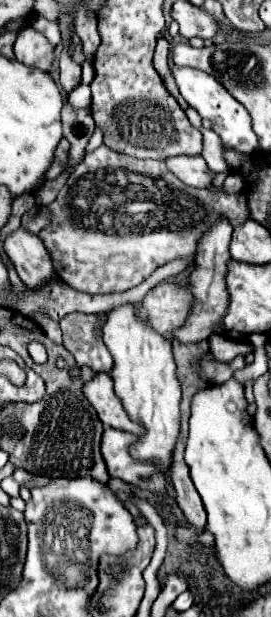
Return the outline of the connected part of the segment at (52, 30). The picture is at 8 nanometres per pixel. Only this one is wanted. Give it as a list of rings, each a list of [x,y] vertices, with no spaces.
[[[33,16],[33,18],[35,18],[35,20],[31,20],[31,26],[33,26],[35,30],[39,30],[39,32],[53,44],[53,48],[57,48],[59,40],[61,40],[61,36],[59,36],[59,26],[57,26],[55,22],[43,20],[41,16]]]

